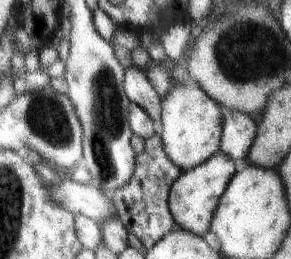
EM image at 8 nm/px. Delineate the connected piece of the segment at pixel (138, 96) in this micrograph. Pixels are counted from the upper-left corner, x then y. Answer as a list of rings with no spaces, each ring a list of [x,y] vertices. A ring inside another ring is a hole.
[[[142,66],[124,69],[124,91],[130,102],[143,108],[154,124],[161,122],[162,99],[155,92]]]

